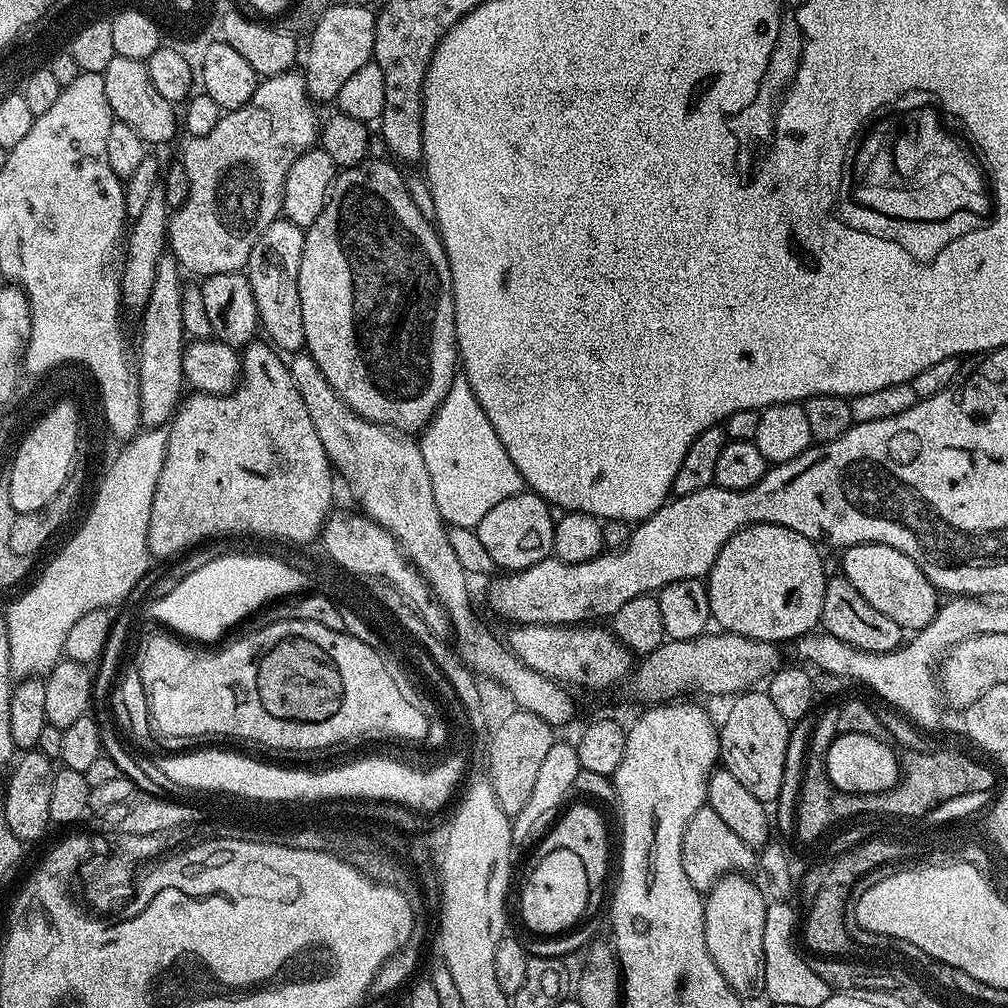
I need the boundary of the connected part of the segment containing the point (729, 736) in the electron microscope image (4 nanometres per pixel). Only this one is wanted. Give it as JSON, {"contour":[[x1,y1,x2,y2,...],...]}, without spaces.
{"contour":[[767,691,741,692,731,701,724,725,719,725,720,759,723,771,734,774,754,798,765,802,776,800,784,788,784,767,788,764,788,728,790,721,778,714]]}

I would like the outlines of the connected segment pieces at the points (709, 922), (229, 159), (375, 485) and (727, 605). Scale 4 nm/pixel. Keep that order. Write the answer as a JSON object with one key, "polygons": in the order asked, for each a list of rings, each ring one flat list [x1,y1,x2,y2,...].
{"polygons":[[[729,874,714,885,704,902,704,929,706,930,706,950,714,958,714,966,722,970,722,978,742,998,761,995,764,987,764,951,762,950,762,930,766,930,766,910,769,901,758,887,755,879,747,880,744,874]],[[293,70,277,76,266,76,261,79,259,86,254,90,250,102,246,102,241,108,225,111,220,117,218,126,214,126,214,130,210,130,210,134,193,136,187,141,189,144,184,148,182,163,190,178,190,194,184,205,171,213,167,231,167,247,170,249,171,255,176,257,176,261,180,263,180,267,185,273,193,272,197,278,203,278,214,274,226,274,227,272,239,272,247,269,250,250,254,246,254,242,258,242,258,238,262,238,262,230,266,230,266,226,270,226,270,222,274,222,281,215,284,207,284,183,286,182,286,174,290,174,290,166,294,166,294,162,298,162,298,158,310,151,317,143,318,119,316,120,315,107,317,108,317,105,308,95,308,87,299,71]],[[293,355,290,367,294,386,298,386,298,394,302,394,302,402,306,402,310,422,314,422,314,430,318,430,318,438,322,438,322,446,326,450,329,461,339,475,340,472,344,475,344,480,348,483,353,498,360,503,359,511,378,526,386,529,399,542,400,548,408,557,408,563,413,564,428,583,429,593,440,603,444,615,448,617,451,635,456,635,454,648,460,659,476,673,477,677,501,684,512,695,512,700,516,703,513,705,517,709,530,714,538,714,538,718,542,718,553,726,570,723,572,715,576,712,576,704,572,701,571,696,573,693,563,683,552,680,549,676,538,674,532,668,527,668,512,651,505,647,501,637,499,640,490,629,483,628,476,621,476,612,471,608,472,596,468,593,470,576,464,571,462,562,458,562,458,557,454,555,454,546,450,546,448,528,444,519,438,514,438,506,434,503,434,489,430,487,430,473,426,471,426,462,422,458,419,443,411,435,398,432,395,428,387,428,384,424,370,422,359,416,354,410,350,410,350,406,346,406,346,402,342,402,342,398,330,386,330,382,326,382,322,370,318,370,312,356]],[[750,524,741,528,722,546,714,566,708,572,706,583,712,620,723,631,744,636,747,640,767,640,795,642,802,636,809,635,812,627,820,624,822,598,826,594,829,577,824,576,824,560,820,557,821,549,802,534,777,524]]]}

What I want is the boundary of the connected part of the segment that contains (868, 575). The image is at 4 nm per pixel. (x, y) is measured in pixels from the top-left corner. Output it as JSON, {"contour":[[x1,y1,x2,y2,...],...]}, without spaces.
{"contour":[[856,544,843,549,844,568,842,575,886,618,898,622,905,630,919,630,927,626,934,618,938,607,938,590,922,574,922,570,906,554,881,544]]}

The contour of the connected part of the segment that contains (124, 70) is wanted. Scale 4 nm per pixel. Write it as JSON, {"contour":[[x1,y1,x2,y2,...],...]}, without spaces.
{"contour":[[117,55,110,58,110,66,106,66,102,75,106,86,106,102,110,102,110,110,119,123,130,126,130,130,134,130,134,134,138,134,138,138,142,138,148,146,168,144,175,138,176,128,178,132,177,109,172,102,158,94,145,61]]}

